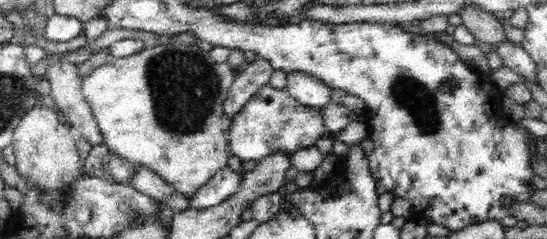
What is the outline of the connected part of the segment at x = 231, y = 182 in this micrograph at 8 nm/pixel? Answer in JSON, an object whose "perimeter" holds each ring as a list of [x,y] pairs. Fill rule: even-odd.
{"perimeter":[[[226,165],[220,169],[194,196],[189,198],[189,206],[196,209],[208,208],[224,202],[232,196],[242,182],[242,176]]]}

